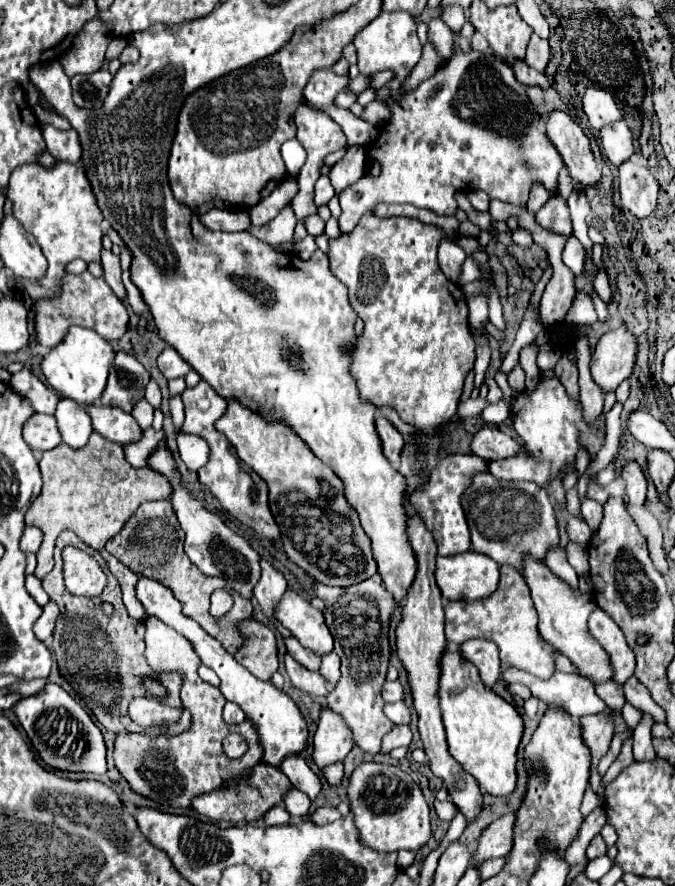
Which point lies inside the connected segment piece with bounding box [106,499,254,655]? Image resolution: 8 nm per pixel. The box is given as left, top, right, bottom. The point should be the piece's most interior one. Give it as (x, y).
(150, 544)

